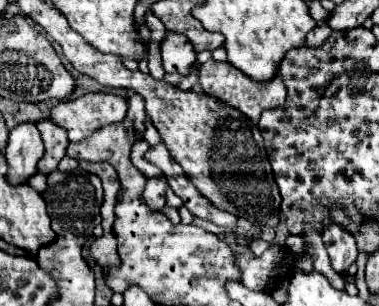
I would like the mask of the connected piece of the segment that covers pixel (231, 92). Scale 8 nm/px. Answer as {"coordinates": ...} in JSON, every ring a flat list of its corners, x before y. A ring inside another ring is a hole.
{"coordinates":[[209,59,207,63,201,65,199,69,199,85,201,91,207,93,209,97,231,105,235,109,239,109,247,119,251,121,259,121,261,113,265,109,277,109,283,105,285,101,285,85,281,81,281,77,275,77,275,81,267,81,267,85,259,85,257,81,251,81,249,77,243,77,243,73,239,73,239,69,235,69,231,63,219,63,215,59]]}

